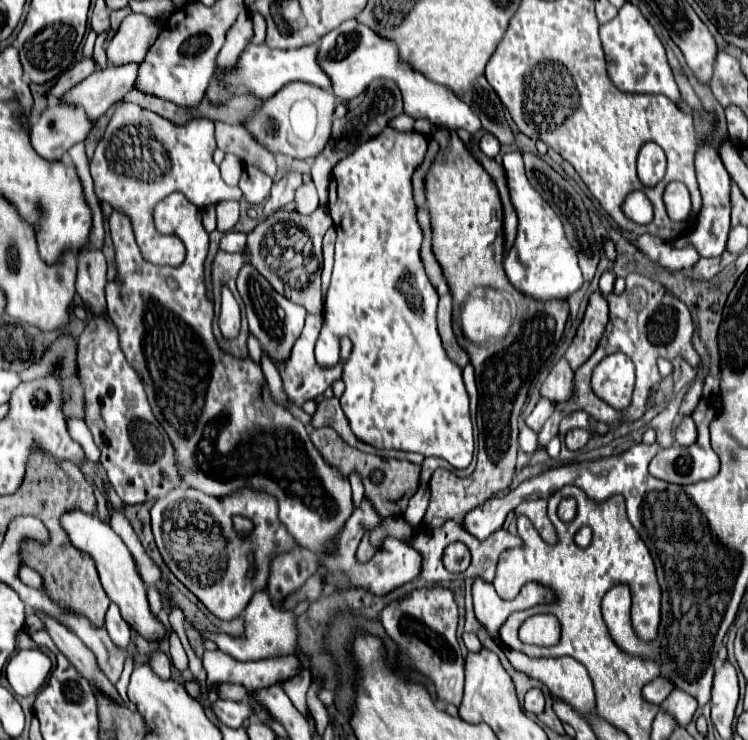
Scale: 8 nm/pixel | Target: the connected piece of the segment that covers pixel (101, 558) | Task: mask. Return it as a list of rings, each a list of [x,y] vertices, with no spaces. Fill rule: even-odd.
[[[80,510],[66,512],[62,516],[62,528],[68,532],[70,542],[76,548],[90,552],[90,556],[96,562],[96,568],[98,568],[98,574],[102,578],[102,586],[104,586],[108,598],[114,604],[118,604],[120,614],[130,624],[130,628],[134,628],[148,642],[160,642],[166,636],[166,626],[156,618],[156,614],[152,614],[148,598],[146,598],[146,584],[144,584],[140,572],[136,570],[136,562],[134,562],[130,550],[126,548],[126,544],[122,542],[122,538],[108,524],[100,522],[100,518],[94,518]]]

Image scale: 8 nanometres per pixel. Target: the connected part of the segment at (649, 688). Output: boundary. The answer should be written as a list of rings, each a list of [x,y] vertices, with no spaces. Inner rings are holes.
[[[660,676],[660,678],[654,678],[652,682],[648,682],[648,684],[642,688],[642,694],[644,694],[644,698],[646,698],[648,702],[660,706],[660,704],[664,702],[664,698],[668,698],[668,694],[670,694],[672,690],[674,690],[672,682],[670,682],[668,678]]]

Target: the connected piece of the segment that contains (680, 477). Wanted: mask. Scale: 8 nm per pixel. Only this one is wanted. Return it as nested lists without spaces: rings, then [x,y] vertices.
[[[700,400],[696,410],[692,412],[692,418],[698,426],[698,442],[692,444],[692,446],[670,446],[670,448],[664,448],[660,450],[654,460],[650,462],[650,474],[654,478],[660,478],[664,482],[670,482],[670,484],[694,484],[694,482],[700,482],[700,480],[710,480],[714,478],[714,474],[718,474],[720,470],[720,458],[718,454],[710,448],[710,438],[708,438],[708,426],[710,422],[714,420],[714,410],[710,410],[712,406],[708,404],[708,400]]]

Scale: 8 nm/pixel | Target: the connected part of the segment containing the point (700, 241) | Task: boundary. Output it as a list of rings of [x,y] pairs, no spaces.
[[[708,140],[698,144],[694,164],[696,164],[696,178],[698,178],[698,186],[700,186],[700,194],[702,194],[702,210],[700,210],[692,230],[678,236],[674,240],[674,246],[686,248],[686,244],[690,244],[690,246],[694,246],[694,250],[700,256],[712,258],[712,256],[720,256],[726,250],[726,242],[728,242],[728,232],[730,232],[730,174],[726,172],[718,150]]]

